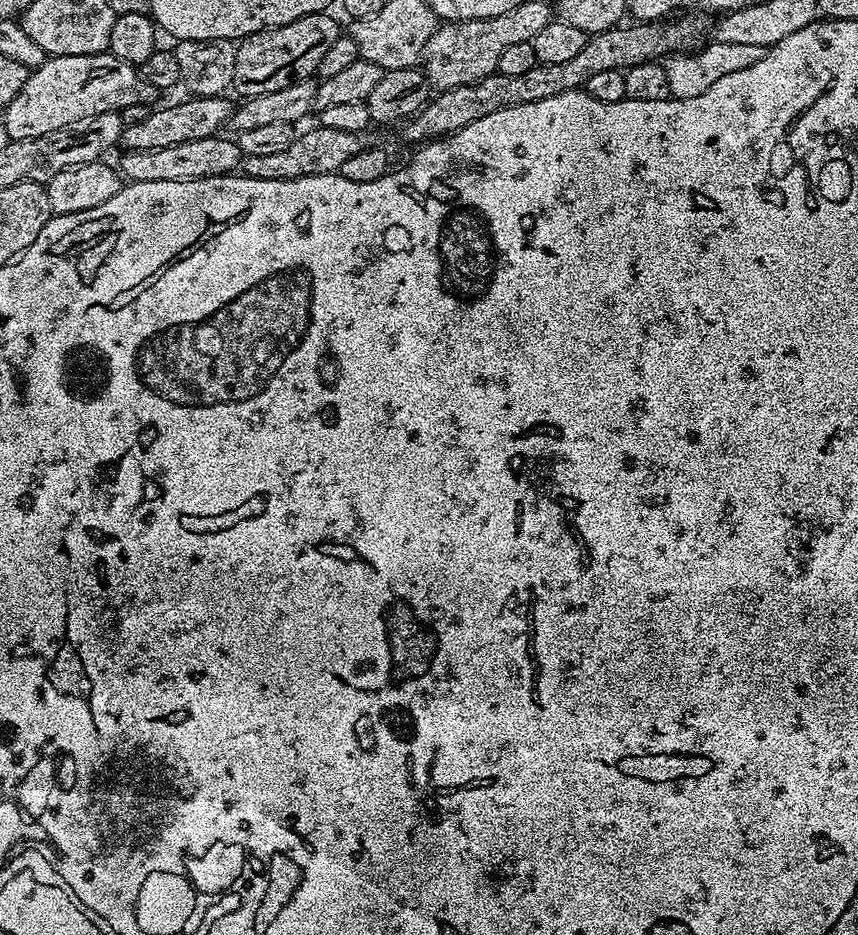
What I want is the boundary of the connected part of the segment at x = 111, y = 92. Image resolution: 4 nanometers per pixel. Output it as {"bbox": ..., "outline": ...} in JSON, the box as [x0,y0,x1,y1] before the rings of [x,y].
{"bbox":[2,51,158,140],"outline":[[[109,51],[77,56],[48,56],[40,68],[33,68],[29,71],[22,90],[18,90],[16,97],[8,103],[7,108],[3,109],[2,123],[9,140],[38,138],[42,134],[62,130],[70,126],[70,122],[79,122],[81,118],[94,118],[98,114],[107,112],[119,113],[126,106],[155,105],[156,96],[158,96],[158,90],[150,82],[146,82],[146,78],[142,78],[137,65],[128,64]]]}

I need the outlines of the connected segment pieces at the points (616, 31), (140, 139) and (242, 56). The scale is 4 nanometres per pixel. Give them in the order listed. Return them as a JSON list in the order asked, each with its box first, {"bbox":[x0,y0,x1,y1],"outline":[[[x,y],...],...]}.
[{"bbox":[399,16,704,146],"outline":[[[684,16],[681,20],[672,18],[667,22],[632,22],[629,28],[617,26],[600,32],[597,36],[589,36],[586,46],[582,46],[576,57],[570,58],[570,62],[565,64],[536,63],[534,70],[529,70],[526,74],[497,74],[482,78],[477,84],[463,84],[457,88],[437,91],[415,116],[409,116],[403,121],[399,129],[400,136],[406,143],[412,144],[411,146],[447,138],[470,122],[486,118],[486,114],[494,114],[494,110],[499,108],[522,106],[526,102],[542,102],[542,98],[554,98],[566,90],[583,89],[592,75],[599,74],[601,70],[627,70],[651,60],[660,62],[665,58],[687,53],[695,49],[704,36],[704,24],[699,20],[701,17],[696,16]]]},{"bbox":[120,96,233,151],"outline":[[[197,96],[180,100],[169,108],[153,107],[146,114],[143,122],[135,126],[124,125],[124,133],[120,136],[120,144],[127,151],[166,150],[166,146],[178,146],[181,142],[194,142],[198,138],[210,138],[221,131],[220,127],[227,125],[232,119],[233,105],[228,105],[229,97]]]},{"bbox":[232,11,342,98],"outline":[[[327,11],[306,14],[294,22],[263,28],[243,37],[236,46],[238,59],[234,65],[232,88],[247,98],[254,94],[270,94],[270,90],[282,90],[282,86],[315,77],[318,62],[322,62],[326,50],[342,39],[339,22],[328,15],[332,14]]]}]

